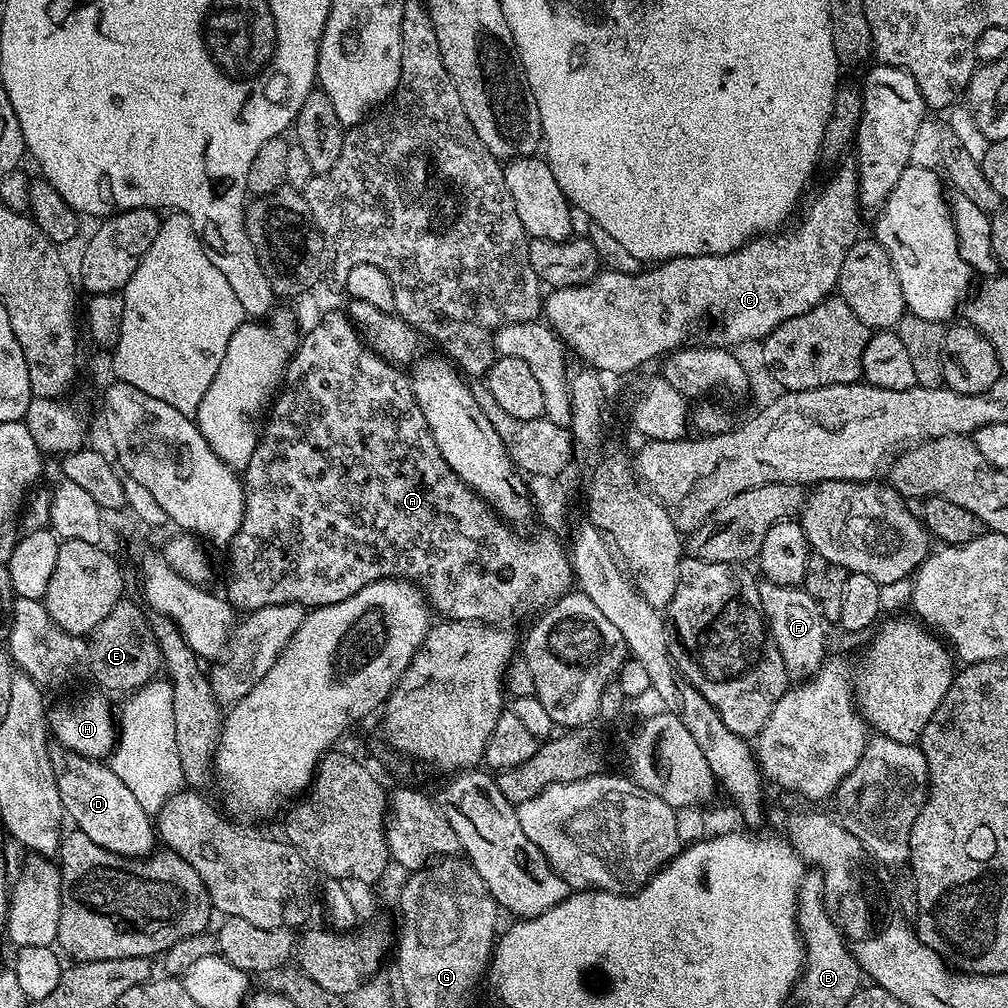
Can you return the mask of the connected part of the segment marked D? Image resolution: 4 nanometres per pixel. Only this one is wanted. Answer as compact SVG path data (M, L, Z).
M57 742L51 745L49 756L57 778L64 815L69 821L72 819L76 823L73 825L79 832L86 834L90 842L98 842L98 846L129 858L143 858L157 847L158 835L153 817L142 810L138 798L134 798L126 782L122 782L122 778L114 774L112 767L66 749Z

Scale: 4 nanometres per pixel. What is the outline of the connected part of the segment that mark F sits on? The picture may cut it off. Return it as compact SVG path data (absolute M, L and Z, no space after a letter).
M771 578L760 584L760 601L764 607L764 616L768 619L768 631L778 646L778 654L782 654L782 662L788 671L789 681L809 680L820 671L829 655L828 636L824 633L826 617L820 602L802 586L778 584Z

